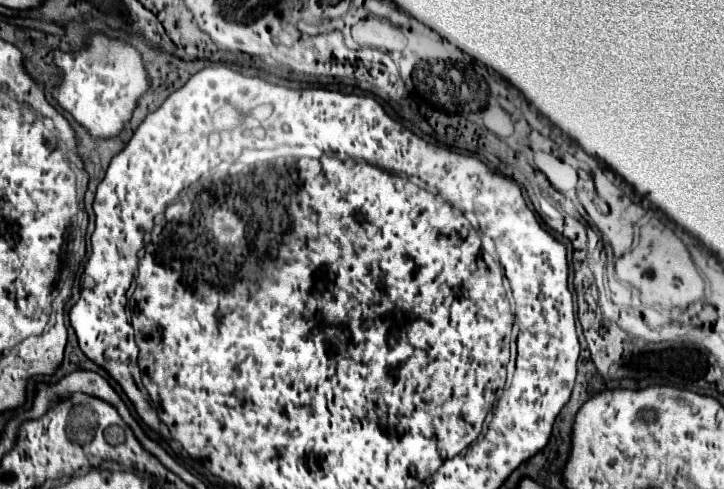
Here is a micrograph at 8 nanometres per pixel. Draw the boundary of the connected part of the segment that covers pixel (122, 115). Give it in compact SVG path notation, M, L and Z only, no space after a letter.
M104 34L92 36L86 50L76 54L54 52L56 66L64 72L62 84L54 90L54 98L66 108L92 136L116 136L130 120L138 98L148 90L148 74L144 70L140 52L122 40L110 40Z

